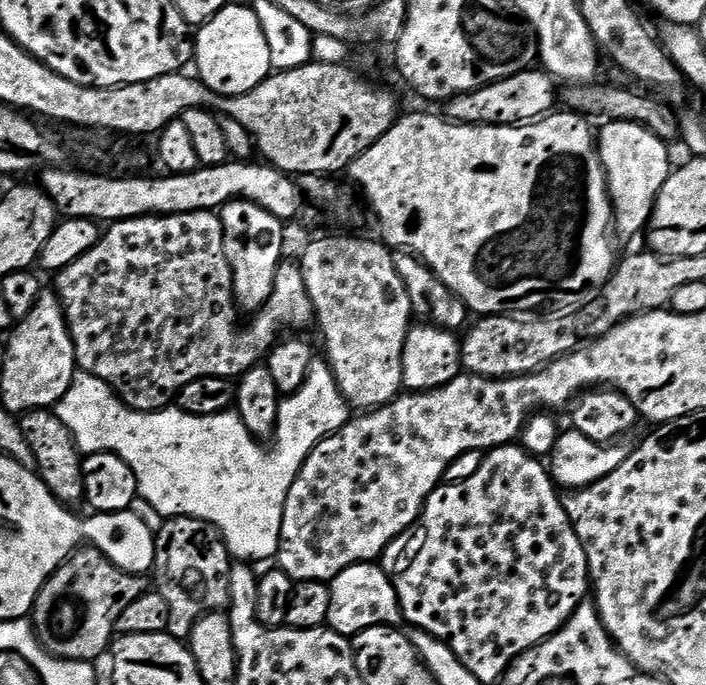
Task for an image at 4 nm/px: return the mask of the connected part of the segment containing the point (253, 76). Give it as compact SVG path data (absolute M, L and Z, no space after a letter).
M230 2L212 20L199 25L194 36L194 72L210 90L223 96L237 96L254 90L274 69L266 36L251 6Z

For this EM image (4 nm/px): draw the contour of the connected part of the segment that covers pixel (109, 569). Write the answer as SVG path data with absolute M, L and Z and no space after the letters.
M81 546L64 561L64 564L58 569L54 575L42 586L42 590L36 599L36 607L30 613L31 623L36 630L36 636L39 637L41 644L47 652L51 652L53 656L62 660L86 660L89 662L99 661L99 656L109 651L110 645L113 643L114 637L117 635L116 623L122 614L122 610L126 610L126 606L130 606L130 602L134 602L134 598L142 598L144 592L149 591L150 584L148 584L143 575L134 572L123 572L118 566L114 566L114 562L110 562L110 558L106 558L106 554L102 554L96 548L91 546Z

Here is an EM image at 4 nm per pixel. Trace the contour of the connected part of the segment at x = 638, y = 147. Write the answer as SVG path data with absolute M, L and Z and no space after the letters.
M613 120L598 132L600 161L608 179L608 193L612 199L614 232L617 237L636 236L645 231L652 217L656 196L662 190L674 164L668 161L669 145L640 124Z

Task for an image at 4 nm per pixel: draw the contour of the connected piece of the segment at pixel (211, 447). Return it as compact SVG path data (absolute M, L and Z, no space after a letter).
M324 358L313 359L306 374L306 382L302 382L297 392L281 399L276 435L270 446L262 447L261 441L250 430L246 430L242 418L235 411L219 412L213 416L195 416L181 412L175 406L169 406L159 412L139 412L122 402L108 383L81 371L76 374L70 389L54 411L62 426L66 426L66 430L70 430L70 434L76 439L76 446L81 453L118 454L118 458L122 458L122 462L126 462L126 466L134 470L134 478L138 478L140 498L154 506L158 514L165 518L189 516L214 525L228 548L228 555L236 562L275 561L279 557L282 514L286 510L286 494L290 494L294 478L298 478L314 446L342 430L342 426L346 426L350 419L348 399L342 394L332 367Z

